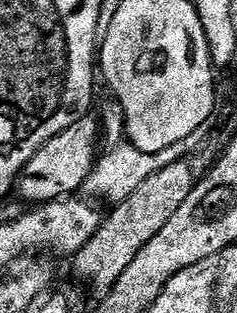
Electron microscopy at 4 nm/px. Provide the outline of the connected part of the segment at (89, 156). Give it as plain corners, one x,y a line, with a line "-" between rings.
94,115
79,117
76,123
72,123
60,135
48,139
26,165
21,177
16,182
17,192
22,192
26,203
41,203
44,201
56,201
59,197
74,195
85,186
90,178
95,164
100,156
98,149
98,137
100,141
100,121

